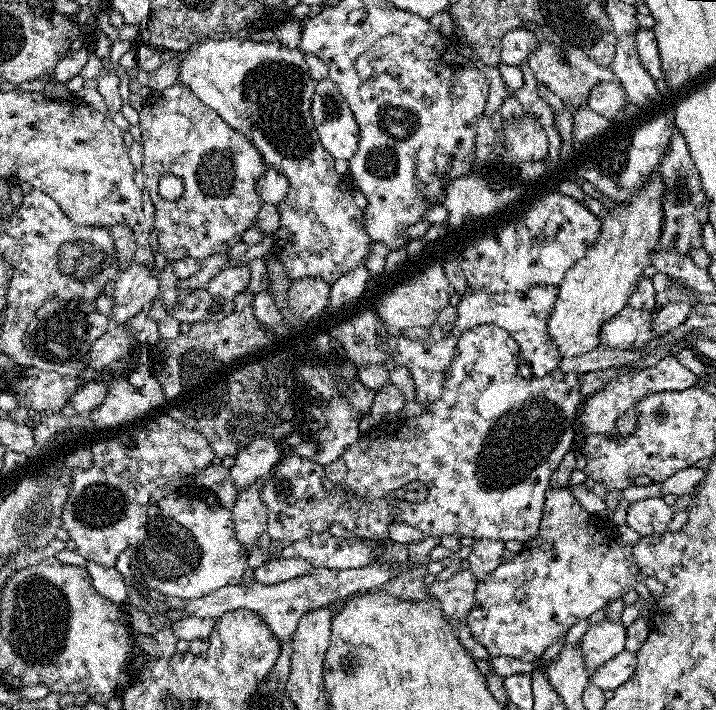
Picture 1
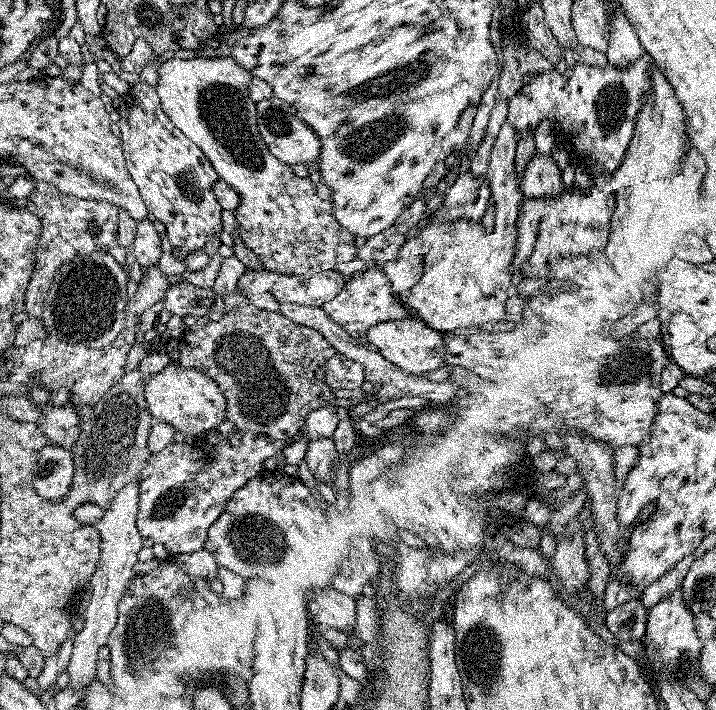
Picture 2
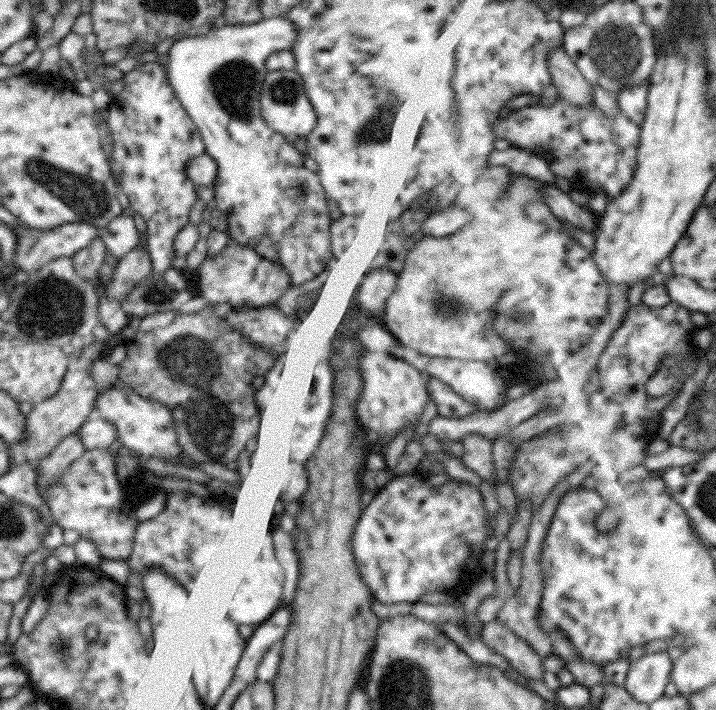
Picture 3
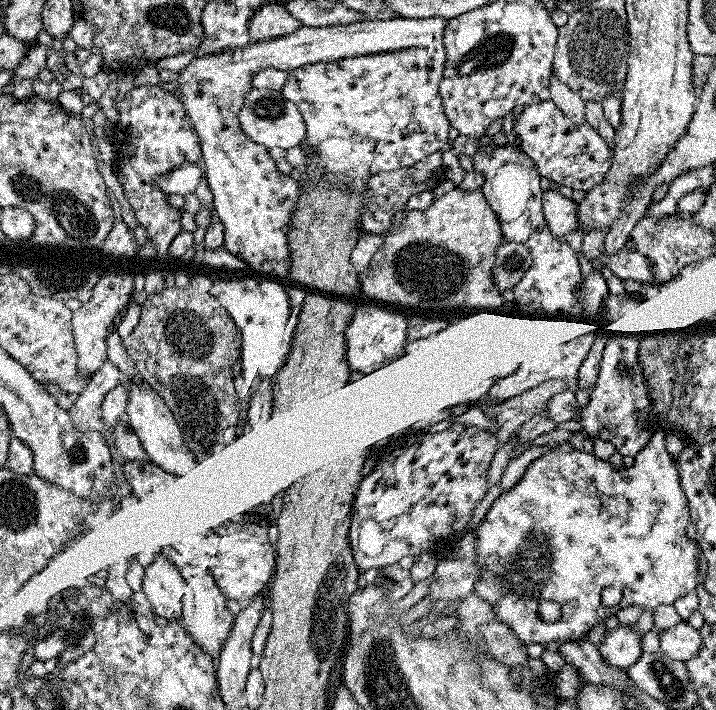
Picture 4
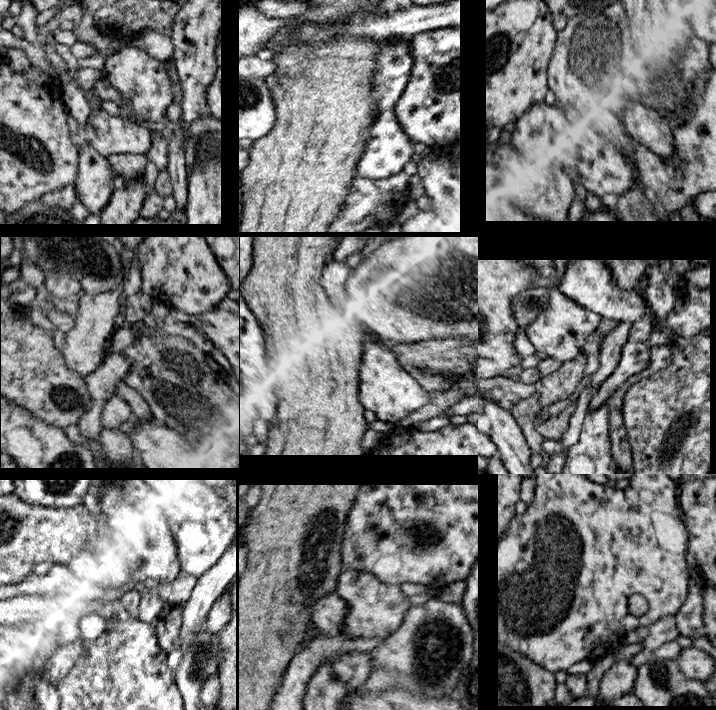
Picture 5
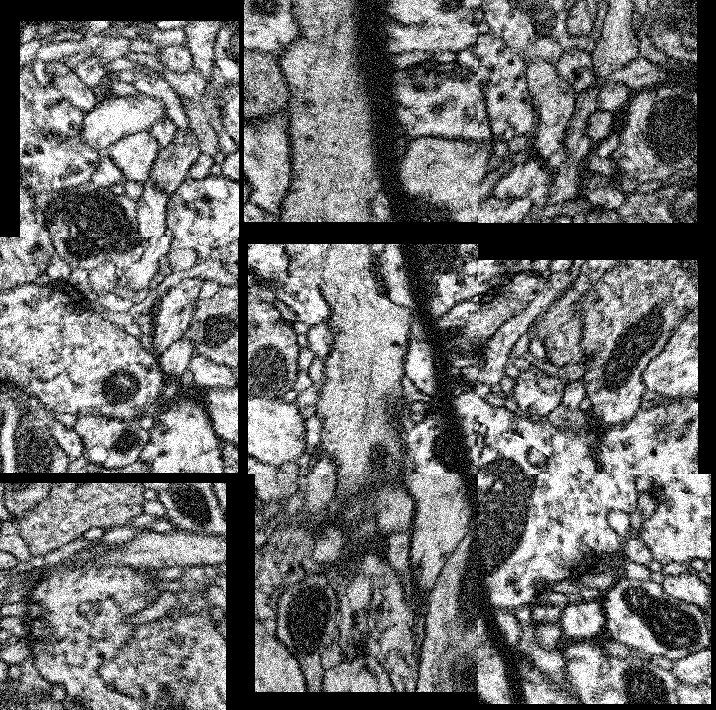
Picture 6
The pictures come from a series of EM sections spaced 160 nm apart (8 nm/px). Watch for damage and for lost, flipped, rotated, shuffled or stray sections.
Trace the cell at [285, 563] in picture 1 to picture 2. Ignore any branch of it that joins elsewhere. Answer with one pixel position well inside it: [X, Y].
[362, 567]

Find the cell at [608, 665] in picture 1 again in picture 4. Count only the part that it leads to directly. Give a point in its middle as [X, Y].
[684, 643]

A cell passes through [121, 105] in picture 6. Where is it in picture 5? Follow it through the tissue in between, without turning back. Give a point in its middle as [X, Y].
[109, 135]

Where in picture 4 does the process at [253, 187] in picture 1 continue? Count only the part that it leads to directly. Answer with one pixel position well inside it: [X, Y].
[155, 132]

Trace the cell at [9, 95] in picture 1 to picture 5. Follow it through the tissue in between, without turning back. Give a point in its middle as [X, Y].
[23, 121]

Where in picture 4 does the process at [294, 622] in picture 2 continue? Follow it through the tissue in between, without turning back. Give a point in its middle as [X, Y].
[206, 616]

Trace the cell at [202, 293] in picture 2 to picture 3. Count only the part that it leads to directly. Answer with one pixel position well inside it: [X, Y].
[150, 295]

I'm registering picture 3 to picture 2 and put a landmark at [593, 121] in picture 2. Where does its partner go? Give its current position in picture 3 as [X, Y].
[603, 140]

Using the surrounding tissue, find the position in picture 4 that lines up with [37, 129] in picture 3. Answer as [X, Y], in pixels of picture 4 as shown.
[37, 148]

